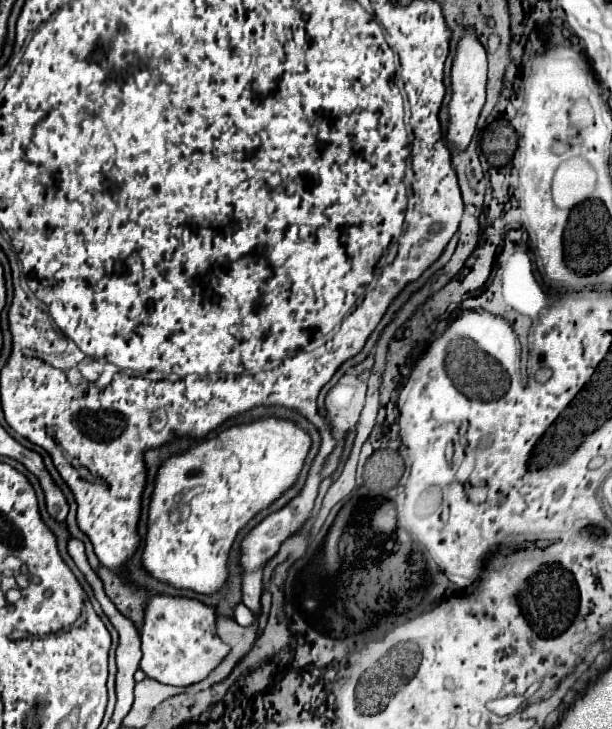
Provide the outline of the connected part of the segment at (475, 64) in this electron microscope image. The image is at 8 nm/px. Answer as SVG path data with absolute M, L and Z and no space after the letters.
M465 29L465 37L461 39L457 47L457 55L451 69L451 85L453 85L453 99L449 105L449 131L447 139L451 143L457 143L459 149L465 149L475 133L475 125L479 119L479 113L485 105L485 81L487 81L487 55L483 45L479 45L475 33Z

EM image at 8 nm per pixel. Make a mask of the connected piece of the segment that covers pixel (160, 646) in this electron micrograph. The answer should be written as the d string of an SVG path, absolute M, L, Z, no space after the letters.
M155 595L149 599L145 607L145 625L141 629L141 669L145 671L147 677L165 683L165 685L175 685L175 687L189 687L193 683L203 681L219 663L229 655L229 645L225 645L217 631L215 631L215 613L211 607L203 605L197 599L187 599L187 597L169 597L169 595Z

